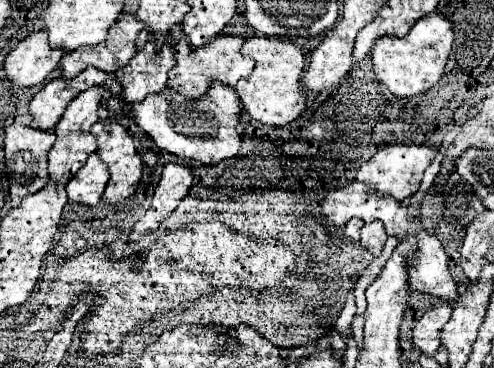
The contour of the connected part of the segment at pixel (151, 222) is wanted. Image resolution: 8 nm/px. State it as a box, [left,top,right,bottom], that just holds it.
[128,163,192,243]

